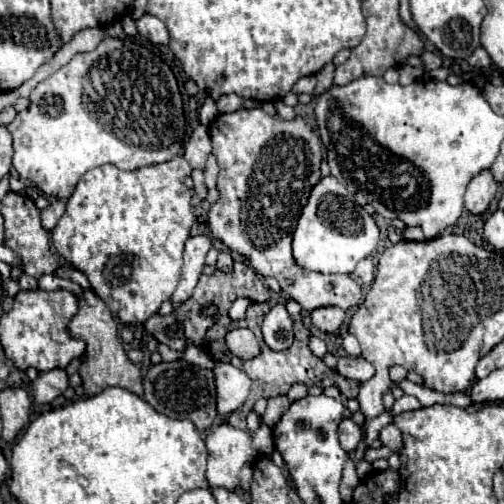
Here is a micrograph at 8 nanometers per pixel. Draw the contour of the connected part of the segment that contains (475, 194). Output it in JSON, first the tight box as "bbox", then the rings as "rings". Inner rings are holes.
{"bbox":[464,171,498,215],"rings":[[[482,171],[480,175],[476,175],[466,189],[466,197],[464,197],[464,207],[472,213],[472,215],[482,215],[484,211],[488,211],[492,199],[496,197],[498,185],[492,177],[490,171]]]}

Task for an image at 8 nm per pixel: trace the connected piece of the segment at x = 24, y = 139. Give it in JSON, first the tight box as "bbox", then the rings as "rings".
{"bbox":[8,37,184,199],"rings":[[[106,37],[94,51],[76,53],[68,65],[34,87],[30,107],[8,125],[14,139],[12,165],[22,179],[34,183],[48,197],[68,199],[88,169],[112,163],[122,171],[134,171],[172,159],[182,151],[184,125],[182,97],[172,69],[130,39]]]}

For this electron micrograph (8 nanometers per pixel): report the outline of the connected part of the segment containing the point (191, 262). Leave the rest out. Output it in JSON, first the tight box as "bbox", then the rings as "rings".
{"bbox":[172,235,212,305],"rings":[[[192,235],[186,241],[182,277],[180,277],[180,283],[172,295],[174,305],[184,303],[192,295],[192,291],[194,291],[194,287],[204,271],[204,257],[210,251],[210,247],[212,247],[212,241],[208,235]]]}

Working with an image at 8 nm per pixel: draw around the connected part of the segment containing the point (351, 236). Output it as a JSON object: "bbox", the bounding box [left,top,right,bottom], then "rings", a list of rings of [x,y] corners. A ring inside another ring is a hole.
{"bbox":[292,175,378,273],"rings":[[[332,175],[322,177],[310,199],[302,209],[298,227],[292,239],[292,253],[298,265],[318,273],[352,273],[356,263],[376,251],[378,245],[378,225],[372,215],[368,215],[354,199],[354,195],[340,185]]]}

